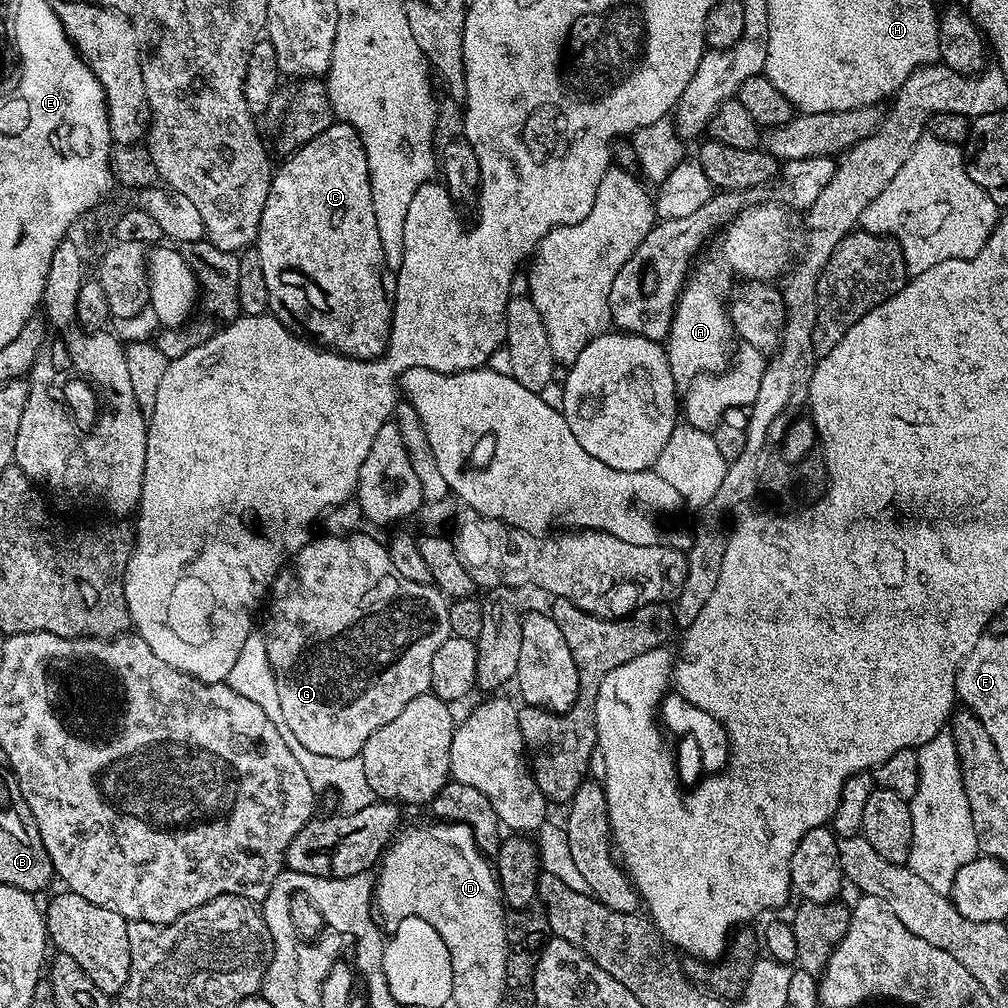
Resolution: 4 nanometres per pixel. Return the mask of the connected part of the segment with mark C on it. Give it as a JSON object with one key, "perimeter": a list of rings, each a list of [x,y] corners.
{"perimeter":[[[333,122],[329,128],[322,130],[322,134],[318,134],[318,138],[310,138],[306,146],[296,149],[285,160],[288,161],[281,168],[279,165],[272,173],[270,194],[266,198],[266,210],[262,210],[262,222],[254,245],[256,253],[262,258],[262,274],[266,277],[268,312],[297,336],[303,336],[333,352],[341,352],[355,360],[374,360],[383,356],[388,349],[388,339],[392,333],[396,277],[382,254],[382,238],[378,238],[378,221],[374,219],[374,198],[370,190],[366,150],[362,146],[362,138],[358,138],[354,126]]]}

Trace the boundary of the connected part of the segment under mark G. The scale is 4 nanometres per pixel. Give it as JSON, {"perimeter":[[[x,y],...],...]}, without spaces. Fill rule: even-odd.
{"perimeter":[[[367,531],[349,532],[342,536],[324,535],[317,535],[309,540],[277,574],[270,589],[270,599],[267,601],[268,621],[262,625],[262,631],[266,642],[266,655],[270,658],[270,666],[274,670],[274,682],[278,682],[278,699],[282,702],[282,714],[294,738],[298,738],[298,742],[302,742],[302,746],[306,746],[306,750],[313,754],[322,754],[326,758],[356,760],[366,746],[366,738],[370,738],[374,730],[382,730],[386,722],[394,722],[394,718],[402,714],[408,703],[414,702],[414,698],[425,695],[431,689],[430,662],[434,662],[438,646],[442,646],[442,642],[446,642],[446,638],[452,635],[448,617],[449,601],[435,584],[410,582],[410,578],[398,574],[394,562],[390,562],[387,547],[381,541],[379,544],[374,537],[368,536]]]}

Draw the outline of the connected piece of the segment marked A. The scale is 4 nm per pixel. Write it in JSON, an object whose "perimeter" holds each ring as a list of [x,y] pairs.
{"perimeter":[[[693,275],[684,285],[676,304],[676,312],[673,314],[672,328],[669,330],[666,339],[670,370],[677,382],[690,382],[696,376],[705,374],[719,374],[729,367],[730,353],[733,351],[734,331],[729,309],[726,307],[726,300],[719,296],[719,292],[720,288],[716,285],[716,280],[712,276],[695,277]]]}

